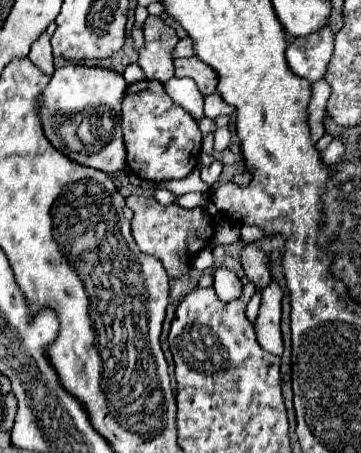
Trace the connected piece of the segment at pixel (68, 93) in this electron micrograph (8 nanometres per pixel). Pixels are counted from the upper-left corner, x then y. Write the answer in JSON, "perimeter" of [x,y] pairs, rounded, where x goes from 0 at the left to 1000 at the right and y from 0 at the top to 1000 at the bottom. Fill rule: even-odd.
{"perimeter":[[[180,143],[169,152],[152,152],[136,188],[119,201],[119,289],[136,302],[136,311],[191,351],[263,369],[291,382],[324,382],[346,373],[346,316],[335,294],[335,227],[346,214],[352,183],[341,166],[280,152],[280,148],[224,148],[224,143]],[[208,249],[230,249],[224,272],[247,272],[247,294],[224,294],[224,325],[186,325],[186,316],[169,302],[175,285],[175,258],[202,258]]]}

